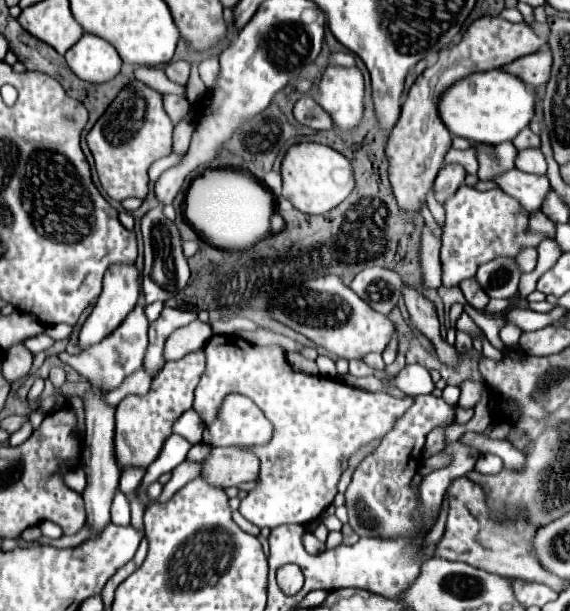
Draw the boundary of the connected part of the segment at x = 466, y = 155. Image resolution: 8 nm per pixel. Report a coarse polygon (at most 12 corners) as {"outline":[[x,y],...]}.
{"outline":[[449,150],[445,164],[461,164],[477,174],[477,150]]}

